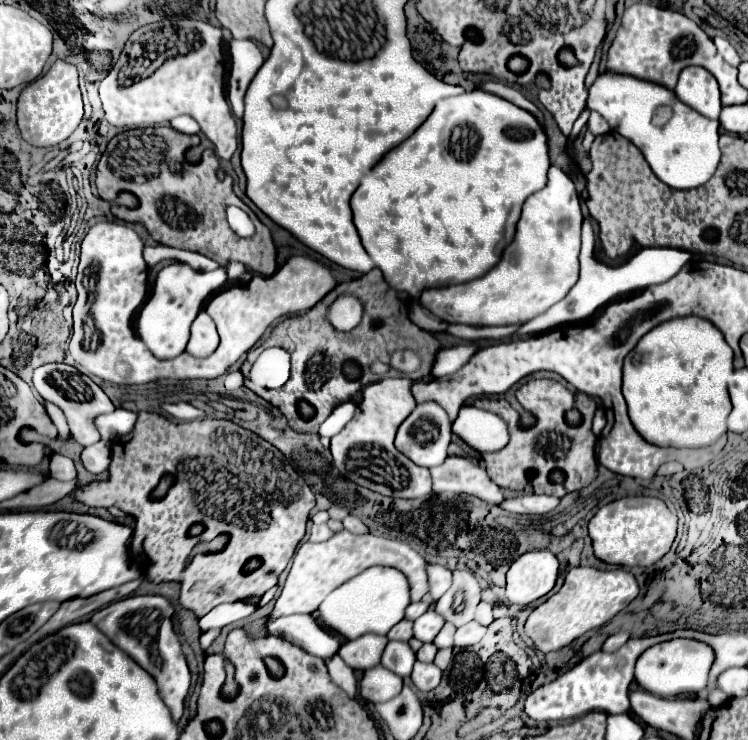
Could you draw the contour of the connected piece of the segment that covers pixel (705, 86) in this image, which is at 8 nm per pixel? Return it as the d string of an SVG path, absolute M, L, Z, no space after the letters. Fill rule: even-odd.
M700 66L684 68L680 72L674 92L684 104L692 106L702 116L718 120L720 108L722 108L720 90L718 90L716 78L706 68L700 68Z

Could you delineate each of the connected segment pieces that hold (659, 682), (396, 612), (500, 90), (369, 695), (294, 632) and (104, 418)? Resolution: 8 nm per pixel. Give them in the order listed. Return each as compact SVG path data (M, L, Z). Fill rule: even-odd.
M674 638L662 644L656 644L648 648L634 666L634 680L642 690L648 690L650 694L670 698L678 694L698 694L706 688L708 672L714 662L714 650L692 638Z
M372 566L364 574L354 576L336 590L332 590L320 604L318 614L322 622L342 634L344 638L358 638L362 634L388 634L388 630L404 618L404 610L410 604L408 580L402 572L386 566Z
M488 80L488 82L480 82L476 88L486 90L486 92L492 92L492 94L496 94L496 96L500 96L500 98L506 98L506 100L510 100L512 104L516 104L516 106L520 106L520 108L524 108L524 110L532 112L532 114L538 118L538 122L540 122L540 124L544 122L544 118L542 118L540 110L538 110L530 100L526 100L526 98L524 98L516 88L506 86L506 84L502 84L502 82L492 82L492 80Z
M374 666L364 672L364 678L360 680L360 696L368 702L386 702L392 696L400 694L402 690L402 678L394 672L388 672L384 666Z
M292 614L292 616L282 616L282 618L268 618L266 620L266 632L272 636L284 636L284 640L304 648L306 652L320 656L320 658L332 658L340 642L322 630L318 622L312 616L304 614Z
M118 408L110 414L100 414L94 418L94 426L98 428L102 440L112 440L116 434L128 434L136 422L136 412Z

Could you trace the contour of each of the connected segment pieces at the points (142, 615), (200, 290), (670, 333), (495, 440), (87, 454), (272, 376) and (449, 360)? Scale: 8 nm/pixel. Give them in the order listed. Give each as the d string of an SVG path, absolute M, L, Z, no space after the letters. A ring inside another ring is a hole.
M130 596L108 604L106 608L92 614L92 624L96 624L118 648L130 654L146 672L150 672L160 688L172 718L178 722L184 712L184 698L190 688L190 670L184 660L180 640L172 628L172 604L162 596Z
M174 262L164 266L152 286L152 292L148 300L142 306L140 312L140 324L138 324L138 336L144 340L144 344L154 352L160 360L176 358L186 350L188 336L190 336L190 324L200 312L200 306L206 302L206 298L220 290L228 282L226 270L218 268L214 272L198 272L192 270L188 264Z
M684 316L680 320L668 320L664 324L658 324L654 330L650 330L640 342L638 346L626 356L624 360L624 384L622 384L622 392L628 404L628 416L632 426L636 428L636 432L650 444L662 446L662 448L704 448L714 444L722 434L726 434L726 418L730 414L730 398L728 398L728 376L732 374L732 348L728 348L724 336L720 336L718 328L712 328L712 324L708 324L706 320L696 320L696 316Z
M474 406L460 408L452 432L480 454L498 452L510 440L508 426L500 416Z
M96 442L82 450L82 464L90 474L102 474L110 466L110 444Z
M272 347L264 350L253 364L249 379L268 389L282 387L290 377L290 356L282 348Z
M452 346L452 348L444 348L440 350L440 356L436 356L436 364L432 368L432 376L446 376L452 374L456 370L460 370L476 352L474 346Z

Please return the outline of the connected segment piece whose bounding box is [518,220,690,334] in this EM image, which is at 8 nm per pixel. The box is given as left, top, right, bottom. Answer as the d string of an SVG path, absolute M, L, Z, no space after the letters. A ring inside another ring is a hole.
M586 220L582 224L582 252L580 252L580 280L572 286L572 290L568 292L568 296L564 300L560 300L558 304L554 304L552 308L548 308L544 314L536 316L534 320L526 322L518 334L540 334L546 330L552 330L554 326L562 326L562 324L572 324L572 322L582 322L594 316L594 312L598 308L602 308L606 302L612 302L614 298L632 292L632 290L642 290L660 282L670 280L672 276L676 276L680 272L680 268L690 260L690 254L684 250L676 250L676 248L644 248L640 250L636 256L632 256L626 264L622 266L606 266L602 262L598 262L594 258L594 232L590 222Z

